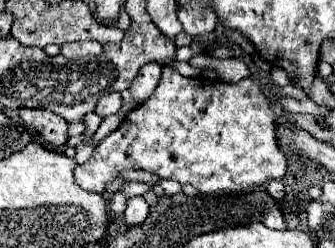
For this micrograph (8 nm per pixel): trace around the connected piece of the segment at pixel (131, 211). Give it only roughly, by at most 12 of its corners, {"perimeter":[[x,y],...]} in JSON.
{"perimeter":[[141,196],[127,200],[125,226],[139,226],[149,214]]}

